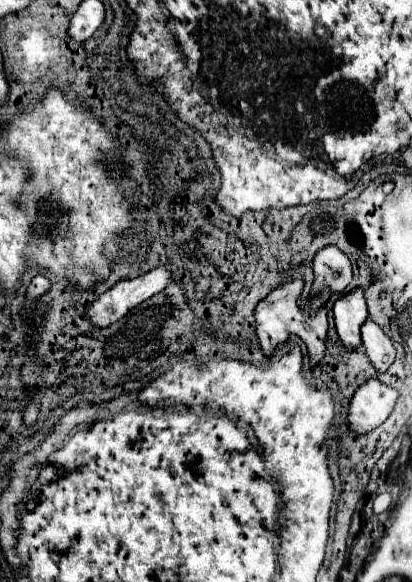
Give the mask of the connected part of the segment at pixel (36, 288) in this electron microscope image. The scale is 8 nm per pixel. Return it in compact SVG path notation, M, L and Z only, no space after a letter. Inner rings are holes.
M38 274L38 276L34 276L34 278L32 278L32 282L30 282L30 286L28 286L26 296L28 296L30 300L40 298L48 288L50 288L50 280L48 280L48 278L44 278L42 274Z

